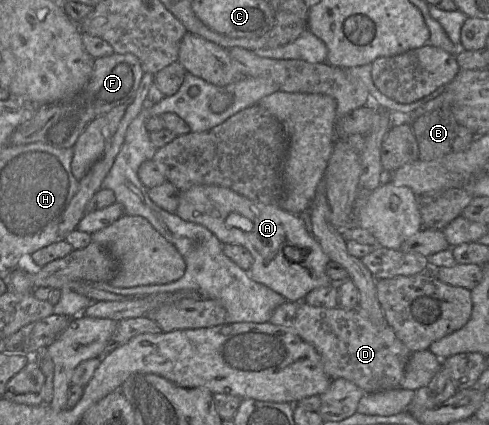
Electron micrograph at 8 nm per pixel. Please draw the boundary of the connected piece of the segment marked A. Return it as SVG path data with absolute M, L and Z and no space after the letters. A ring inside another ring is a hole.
M196 185L180 192L176 214L185 221L206 227L222 244L241 245L248 249L253 257L248 271L251 278L287 301L303 301L311 290L335 284L326 274L330 259L307 230L301 215L289 213L277 204L256 202L226 187ZM286 247L304 251L304 258L300 262L289 261L284 253Z

